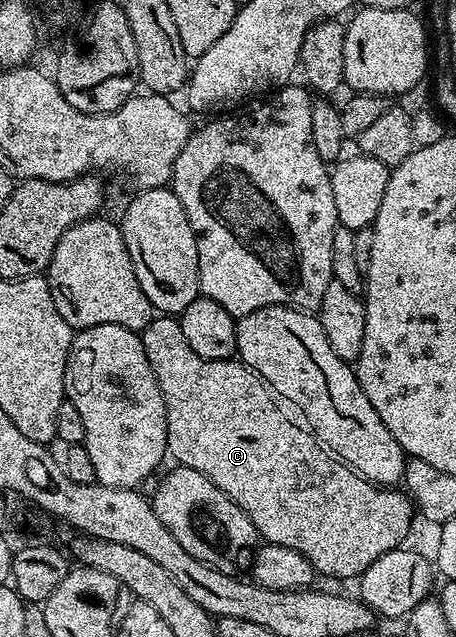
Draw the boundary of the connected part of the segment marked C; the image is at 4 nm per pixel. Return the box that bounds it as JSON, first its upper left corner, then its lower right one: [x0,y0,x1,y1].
[140,313,416,580]

